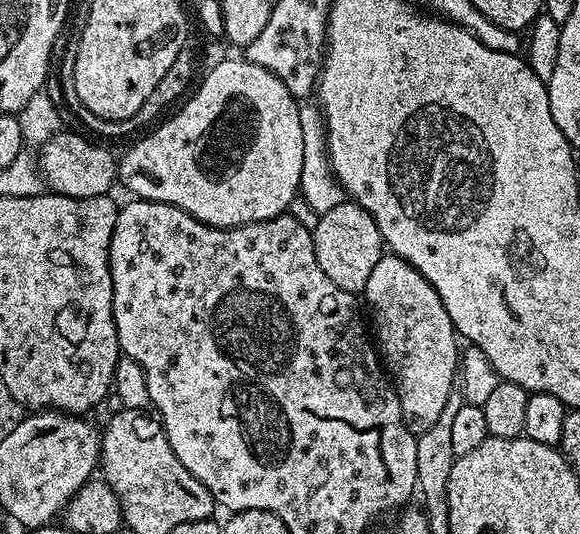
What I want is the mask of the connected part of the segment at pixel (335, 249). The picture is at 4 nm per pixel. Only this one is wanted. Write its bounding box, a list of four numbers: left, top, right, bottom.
[313,199,385,295]

